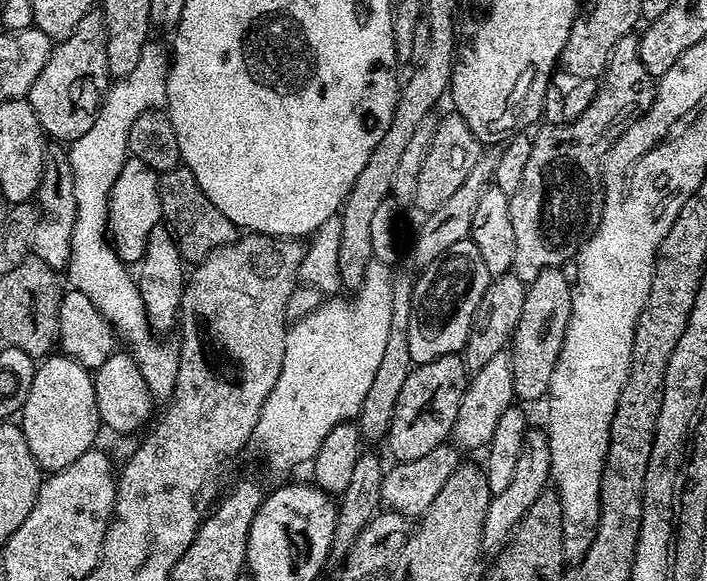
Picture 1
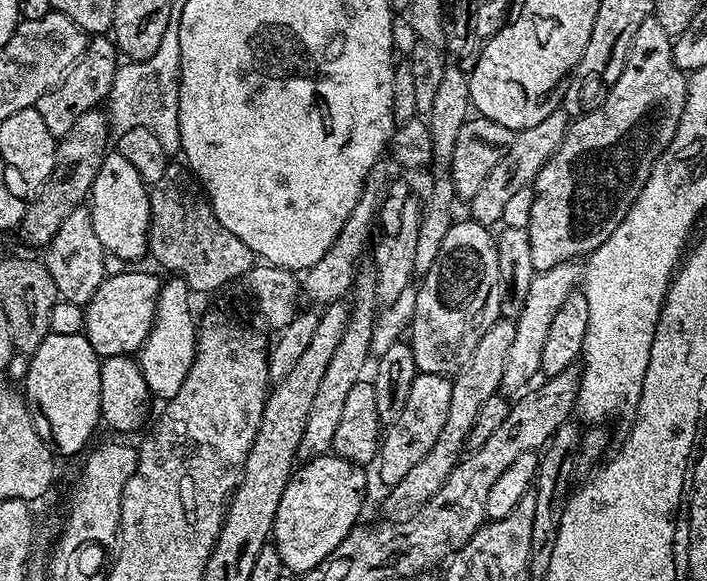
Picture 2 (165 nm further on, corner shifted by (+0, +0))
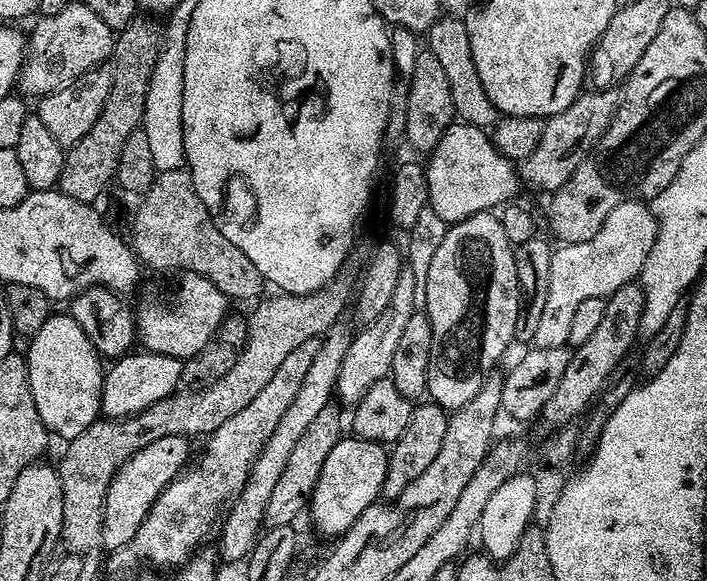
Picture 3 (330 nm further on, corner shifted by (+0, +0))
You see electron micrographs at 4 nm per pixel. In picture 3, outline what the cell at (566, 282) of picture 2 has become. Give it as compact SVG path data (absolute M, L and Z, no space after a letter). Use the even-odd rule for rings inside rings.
M627 200L622 206L614 206L602 222L598 234L586 242L560 244L550 258L550 278L546 286L546 302L542 302L542 314L538 317L538 326L534 329L531 343L537 348L562 348L568 344L571 320L578 310L578 302L585 298L607 298L622 286L633 283L639 277L642 266L656 241L656 213L642 200Z

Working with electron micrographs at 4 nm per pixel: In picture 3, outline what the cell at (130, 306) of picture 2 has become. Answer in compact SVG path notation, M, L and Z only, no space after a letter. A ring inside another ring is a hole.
M180 272L177 277L176 285L172 288L172 297L167 300L164 296L152 296L149 300L142 301L140 309L135 309L134 323L139 343L144 343L143 347L149 353L173 356L174 359L185 362L203 351L214 340L217 335L215 332L219 330L220 323L228 312L230 300L222 294L222 290L218 290L218 286L214 286L214 282L210 282L210 278L202 278L202 274Z

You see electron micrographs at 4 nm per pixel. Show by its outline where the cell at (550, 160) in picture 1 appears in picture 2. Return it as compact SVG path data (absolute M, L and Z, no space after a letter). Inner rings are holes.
M655 15L648 16L646 22L638 26L630 42L626 66L622 66L618 82L610 86L598 110L575 117L569 123L568 133L562 138L558 150L554 150L546 166L542 166L536 175L536 197L527 226L530 255L536 272L580 258L576 256L587 257L595 248L602 246L602 242L606 242L606 238L618 230L618 222L626 218L646 178L650 178L654 162L663 156L672 143L688 93L688 76L676 65L676 59L672 56L672 41L673 37L662 30L662 22L658 22Z

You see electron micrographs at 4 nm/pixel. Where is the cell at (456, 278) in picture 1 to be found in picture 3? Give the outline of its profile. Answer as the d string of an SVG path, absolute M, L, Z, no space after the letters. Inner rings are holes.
M491 211L474 213L447 229L442 244L430 258L429 273L425 275L425 290L422 293L422 311L430 318L432 345L428 367L427 395L431 403L445 410L466 406L482 386L489 372L504 356L504 351L516 340L516 319L522 307L520 279L516 273L514 245L502 230L499 215Z

